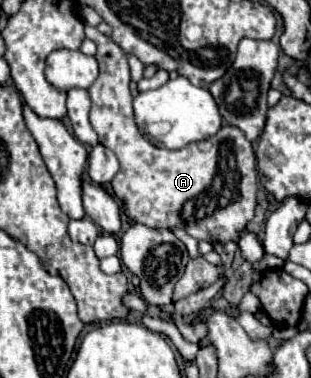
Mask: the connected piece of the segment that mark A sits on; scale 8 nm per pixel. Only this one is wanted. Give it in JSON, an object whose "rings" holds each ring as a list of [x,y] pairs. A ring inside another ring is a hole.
{"rings":[[[86,25],[86,37],[98,47],[96,61],[100,75],[90,91],[90,123],[104,147],[112,149],[120,161],[120,171],[112,179],[112,191],[122,201],[122,211],[150,229],[180,227],[194,239],[216,243],[238,241],[256,209],[256,157],[250,141],[238,127],[224,125],[210,139],[188,143],[178,151],[158,147],[148,141],[134,123],[130,95],[128,55],[108,35]]]}

